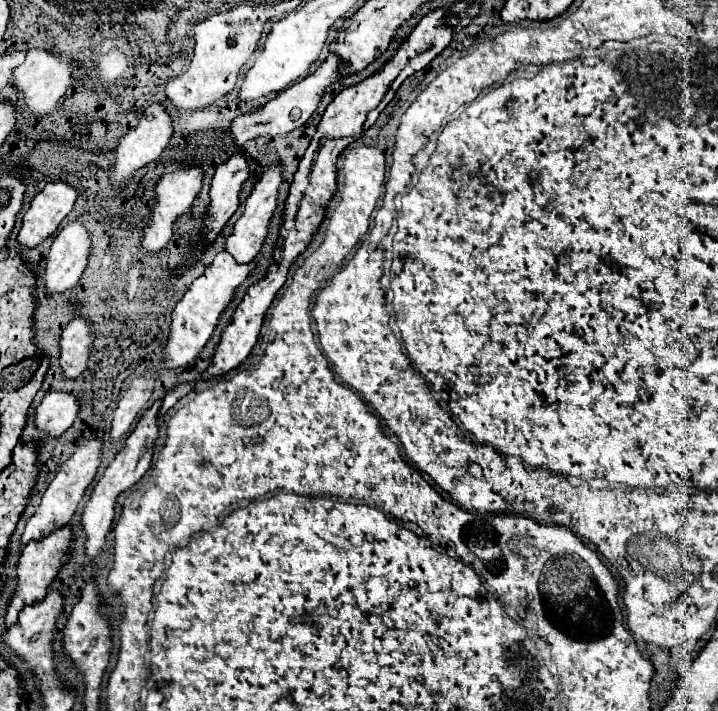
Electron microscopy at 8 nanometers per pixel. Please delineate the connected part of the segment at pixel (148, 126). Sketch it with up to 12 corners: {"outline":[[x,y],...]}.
{"outline":[[152,104],[140,124],[118,140],[108,172],[124,178],[158,160],[168,148],[172,118]]}

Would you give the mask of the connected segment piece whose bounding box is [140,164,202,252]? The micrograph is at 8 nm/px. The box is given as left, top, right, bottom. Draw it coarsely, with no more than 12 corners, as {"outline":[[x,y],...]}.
{"outline":[[182,166],[156,184],[142,246],[168,244],[178,216],[202,188],[202,170]]}

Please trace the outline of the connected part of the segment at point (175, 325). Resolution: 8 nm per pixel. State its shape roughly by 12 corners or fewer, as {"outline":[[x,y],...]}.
{"outline":[[226,250],[174,308],[164,368],[194,364],[256,262]]}

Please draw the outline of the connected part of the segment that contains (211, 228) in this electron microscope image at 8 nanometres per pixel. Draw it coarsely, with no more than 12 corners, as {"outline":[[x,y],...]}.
{"outline":[[244,152],[216,168],[202,240],[212,242],[240,206],[250,176]]}

